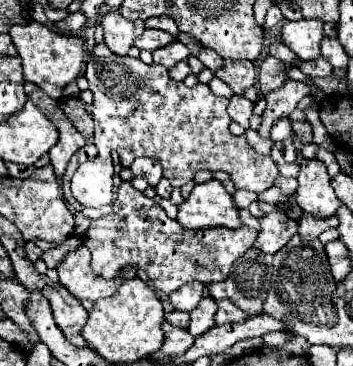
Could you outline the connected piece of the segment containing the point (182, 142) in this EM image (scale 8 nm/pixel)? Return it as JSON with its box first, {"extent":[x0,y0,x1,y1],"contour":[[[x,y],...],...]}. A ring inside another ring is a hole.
{"extent":[85,42,279,194],"contour":[[[101,42],[93,48],[91,60],[85,66],[85,78],[89,80],[89,90],[93,92],[93,124],[95,124],[95,146],[103,152],[117,150],[121,158],[121,166],[129,168],[135,158],[149,156],[157,160],[163,168],[163,178],[171,182],[173,188],[181,188],[189,182],[197,170],[217,172],[223,170],[229,174],[231,182],[239,190],[249,190],[255,194],[265,192],[273,186],[279,170],[271,158],[271,154],[257,154],[245,136],[233,136],[229,132],[231,118],[227,114],[227,98],[215,96],[207,84],[197,84],[187,88],[183,82],[175,82],[169,78],[167,70],[157,64],[145,64],[139,58],[117,56],[109,52],[109,48]]]}

